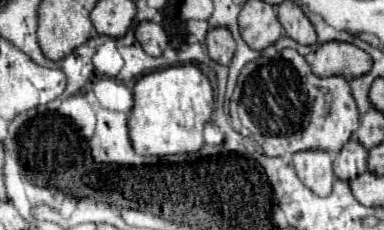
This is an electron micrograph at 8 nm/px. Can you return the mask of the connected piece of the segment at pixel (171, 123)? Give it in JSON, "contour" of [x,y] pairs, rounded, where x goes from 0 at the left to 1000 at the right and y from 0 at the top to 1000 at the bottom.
{"contour":[[[466,278],[367,330],[346,383],[352,452],[341,470],[336,574],[352,661],[378,678],[435,678],[435,670],[492,670],[529,635],[529,548],[549,522],[560,426],[544,339],[508,278]]]}

